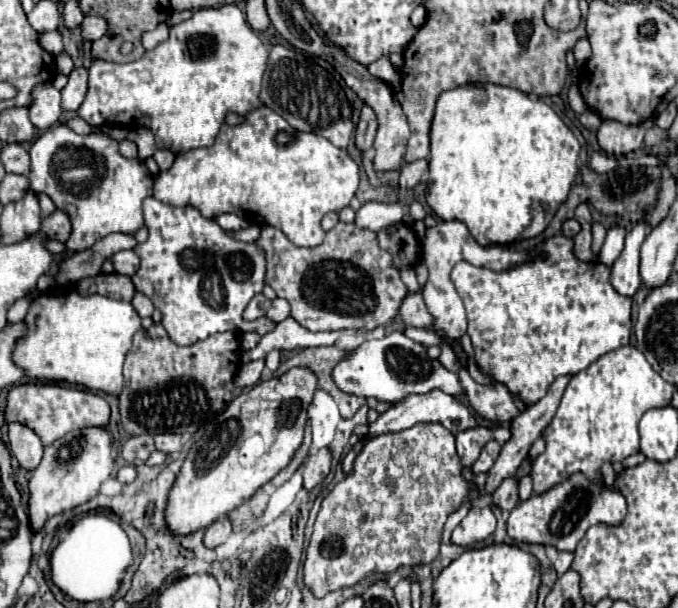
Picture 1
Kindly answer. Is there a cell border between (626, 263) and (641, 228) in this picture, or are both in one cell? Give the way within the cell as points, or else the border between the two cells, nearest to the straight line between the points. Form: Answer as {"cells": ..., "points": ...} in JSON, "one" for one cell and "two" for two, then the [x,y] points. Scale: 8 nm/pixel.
{"cells":"one","points":[[631,247]]}

